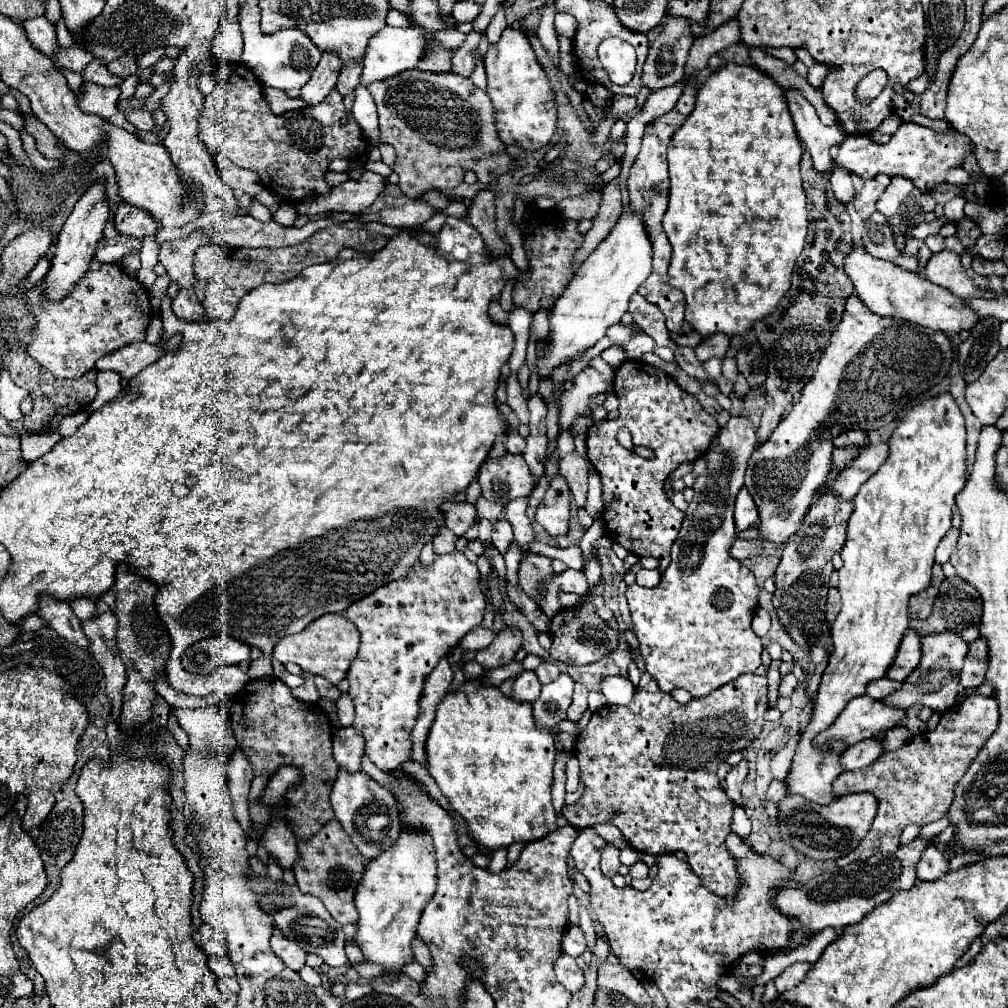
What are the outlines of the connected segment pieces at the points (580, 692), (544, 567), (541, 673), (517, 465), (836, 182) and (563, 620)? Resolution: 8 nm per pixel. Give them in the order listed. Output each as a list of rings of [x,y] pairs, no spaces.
[[[576,684],[574,694],[572,694],[572,704],[570,704],[568,712],[566,712],[566,718],[576,722],[576,720],[580,720],[580,716],[582,716],[582,712],[586,708],[588,708],[588,690],[586,690],[586,686]]]
[[[526,556],[522,558],[520,566],[518,566],[518,584],[522,586],[522,590],[530,596],[530,592],[534,592],[534,584],[538,584],[538,580],[544,580],[546,576],[552,576],[552,560],[546,556]]]
[[[542,662],[534,672],[536,672],[540,684],[548,684],[560,676],[560,668],[554,662]]]
[[[506,454],[498,460],[488,458],[480,466],[478,482],[482,486],[482,496],[502,506],[534,490],[534,476],[522,456],[516,454]]]
[[[834,168],[832,178],[830,178],[830,186],[832,186],[834,198],[836,198],[840,204],[848,206],[848,202],[852,202],[852,198],[854,198],[854,186],[852,186],[850,174],[842,172],[840,168]]]
[[[576,604],[572,608],[558,612],[558,616],[550,620],[550,636],[552,636],[550,658],[556,662],[574,664],[574,666],[596,662],[618,648],[618,632],[612,630],[602,618],[594,614],[592,604]]]

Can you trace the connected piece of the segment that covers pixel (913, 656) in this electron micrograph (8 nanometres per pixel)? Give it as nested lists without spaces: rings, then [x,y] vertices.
[[[908,630],[902,644],[900,644],[900,650],[898,650],[898,656],[888,672],[888,678],[890,680],[906,680],[920,664],[920,658],[922,658],[922,652],[920,652],[920,634],[916,630]]]

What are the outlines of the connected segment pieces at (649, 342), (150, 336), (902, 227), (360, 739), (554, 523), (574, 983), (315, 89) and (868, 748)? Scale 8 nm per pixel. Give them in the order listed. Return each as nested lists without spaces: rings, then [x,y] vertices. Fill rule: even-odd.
[[[638,334],[634,338],[628,340],[628,344],[624,346],[624,360],[640,360],[646,352],[652,352],[656,348],[654,340],[646,334]]]
[[[152,318],[148,328],[146,328],[146,342],[148,344],[158,344],[160,338],[164,334],[164,328],[162,328],[162,320],[160,318]]]
[[[894,176],[884,194],[878,200],[878,212],[886,216],[894,234],[904,234],[908,228],[924,222],[924,210],[920,204],[922,192],[914,188],[904,176]]]
[[[340,728],[334,734],[334,758],[338,766],[348,772],[360,770],[360,760],[364,756],[364,736],[356,728]]]
[[[556,474],[536,510],[536,522],[546,528],[550,536],[568,532],[570,522],[570,488],[562,474]]]
[[[562,954],[562,956],[558,958],[554,970],[556,970],[556,976],[558,976],[560,984],[567,990],[570,990],[570,992],[576,992],[578,988],[582,988],[584,985],[585,979],[583,971],[578,968],[578,964],[576,964],[576,960],[574,960],[572,956]]]
[[[324,52],[318,68],[312,72],[310,82],[302,88],[300,98],[306,100],[310,106],[322,102],[330,94],[330,90],[336,86],[340,70],[342,70],[340,56],[334,52]]]
[[[868,738],[868,740],[848,746],[848,750],[842,756],[842,764],[846,766],[846,770],[860,770],[860,768],[866,768],[872,762],[876,762],[884,752],[886,750],[882,746],[882,740]]]

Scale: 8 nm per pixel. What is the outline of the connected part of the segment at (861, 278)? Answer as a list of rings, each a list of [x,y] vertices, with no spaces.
[[[852,246],[850,254],[844,258],[842,268],[854,284],[854,294],[870,308],[870,312],[878,316],[906,320],[930,330],[940,330],[944,334],[960,334],[962,330],[972,330],[980,322],[978,314],[966,306],[962,298],[946,292],[946,288],[936,286],[922,276],[914,276],[898,268],[896,264],[876,260],[862,246]]]

